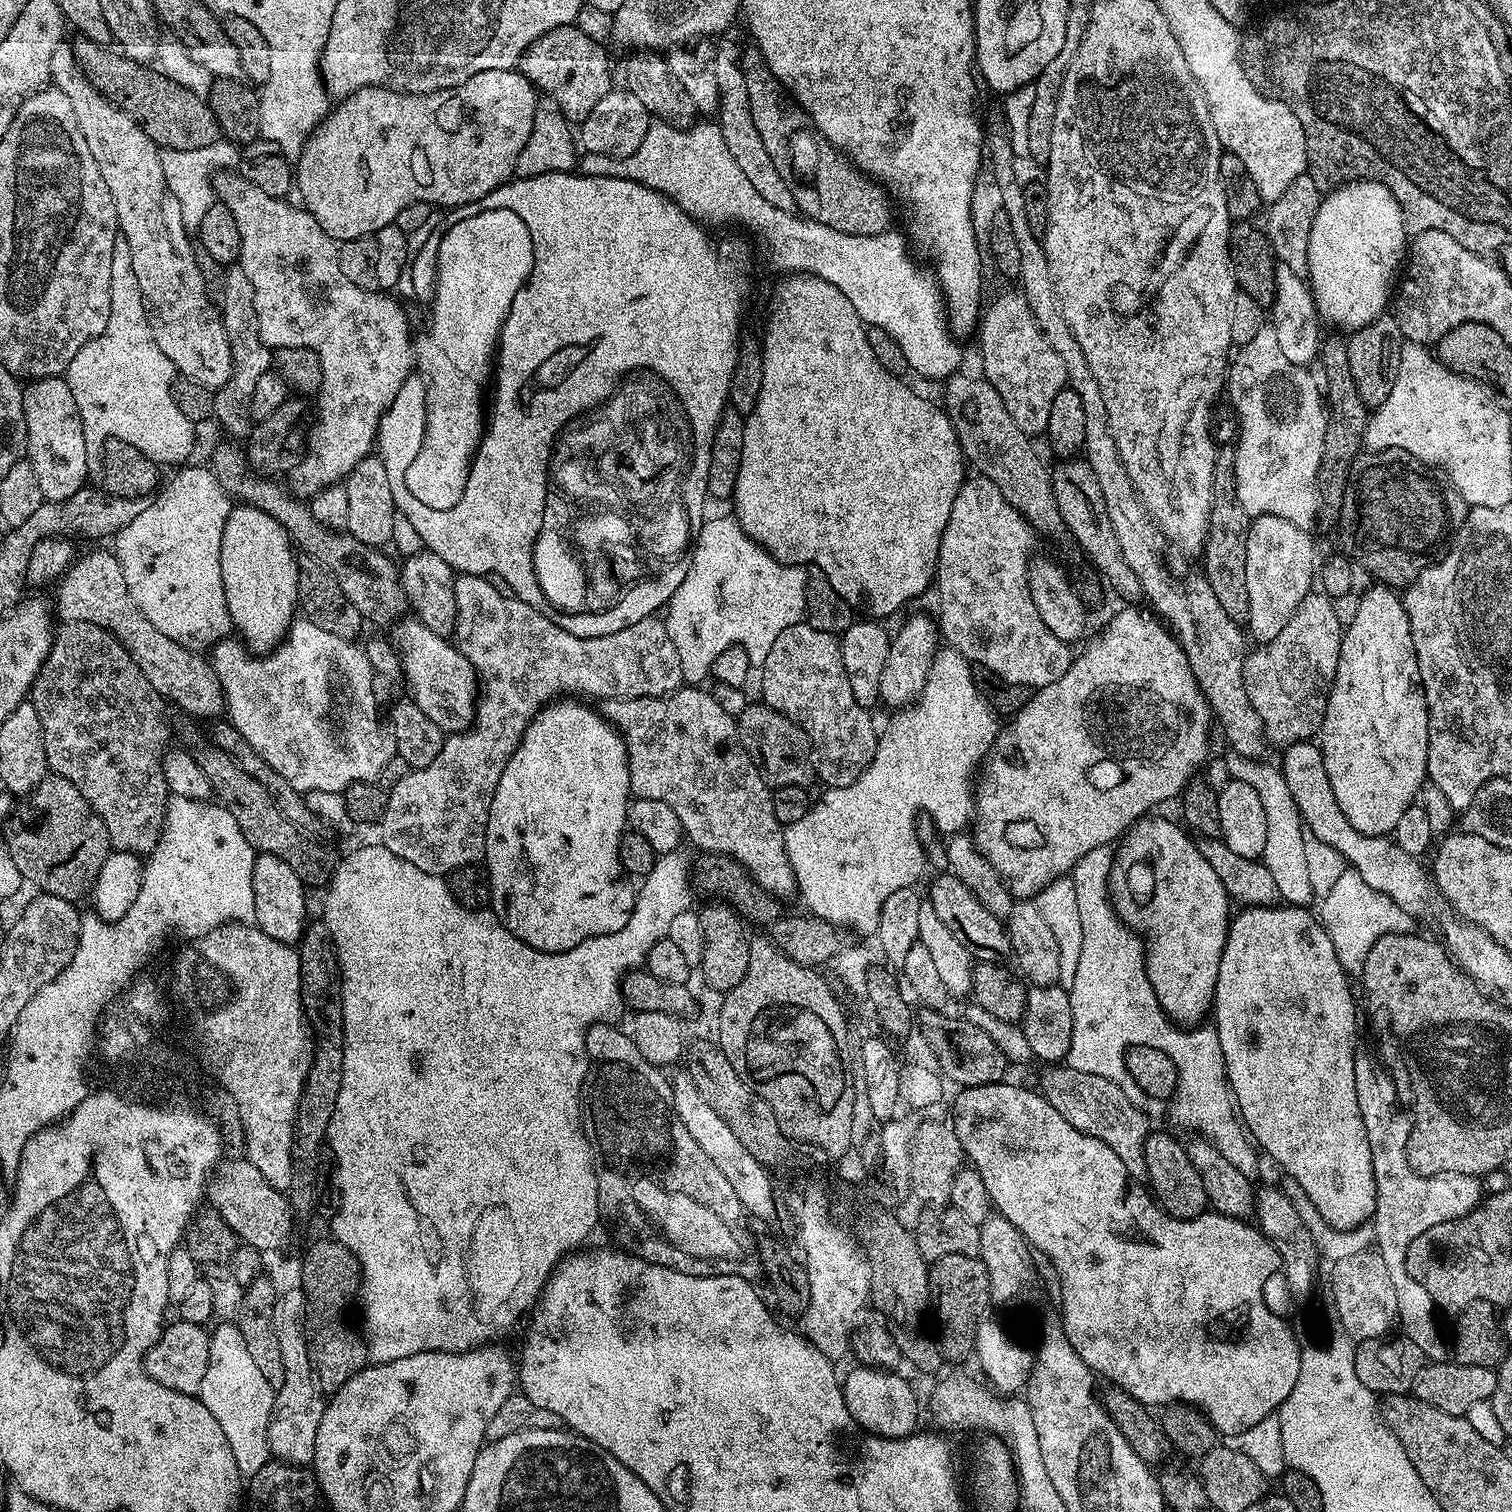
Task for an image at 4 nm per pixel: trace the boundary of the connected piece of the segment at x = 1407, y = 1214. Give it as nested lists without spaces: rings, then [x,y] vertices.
[[[1364,1050],[1357,1051],[1354,1058],[1354,1090],[1358,1090],[1358,1110],[1362,1114],[1362,1126],[1366,1128],[1366,1142],[1369,1143],[1372,1151],[1372,1166],[1376,1173],[1374,1182],[1376,1183],[1376,1209],[1372,1212],[1370,1227],[1374,1237],[1375,1247],[1378,1249],[1381,1258],[1386,1262],[1387,1273],[1390,1274],[1390,1281],[1393,1282],[1395,1297],[1397,1298],[1398,1328],[1401,1328],[1409,1345],[1416,1348],[1424,1356],[1429,1356],[1429,1361],[1447,1361],[1450,1356],[1450,1344],[1440,1333],[1440,1324],[1432,1317],[1434,1305],[1430,1294],[1406,1270],[1406,1250],[1418,1234],[1426,1234],[1430,1226],[1438,1226],[1442,1222],[1450,1222],[1454,1218],[1462,1218],[1470,1210],[1474,1210],[1482,1199],[1480,1192],[1481,1181],[1475,1176],[1466,1174],[1450,1174],[1449,1176],[1420,1176],[1408,1165],[1408,1157],[1405,1149],[1400,1148],[1388,1137],[1388,1132],[1384,1129],[1384,1084],[1386,1088],[1386,1076],[1383,1071],[1372,1072],[1373,1057],[1367,1056]]]

